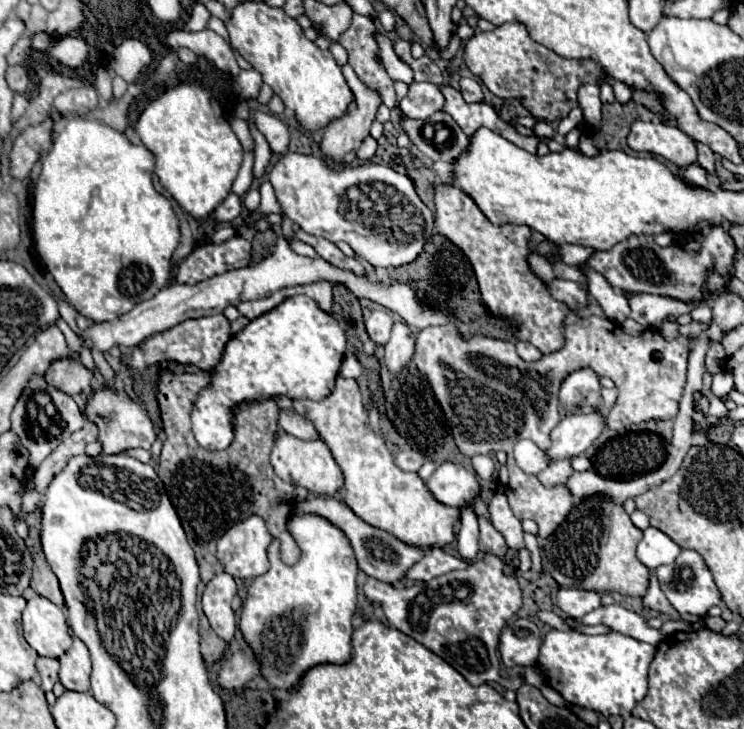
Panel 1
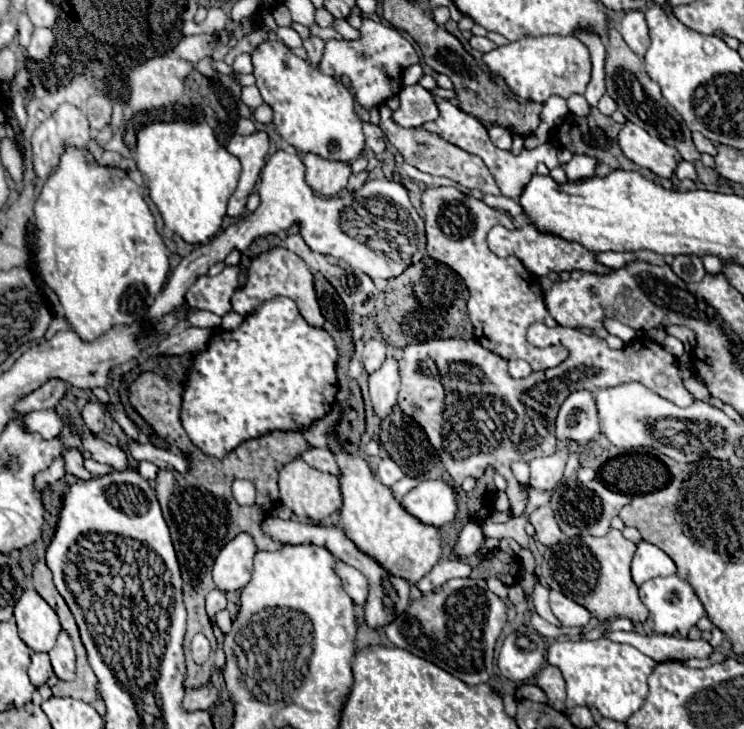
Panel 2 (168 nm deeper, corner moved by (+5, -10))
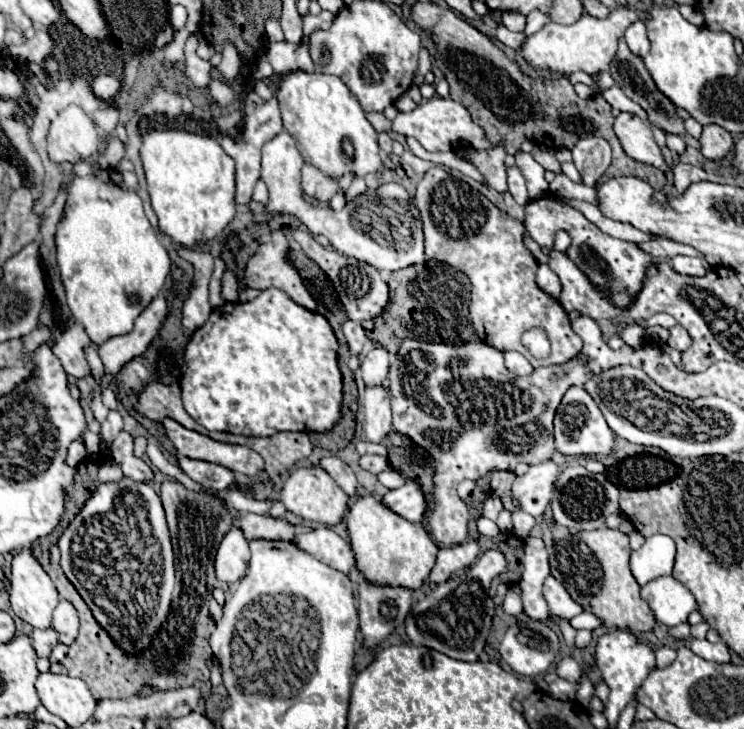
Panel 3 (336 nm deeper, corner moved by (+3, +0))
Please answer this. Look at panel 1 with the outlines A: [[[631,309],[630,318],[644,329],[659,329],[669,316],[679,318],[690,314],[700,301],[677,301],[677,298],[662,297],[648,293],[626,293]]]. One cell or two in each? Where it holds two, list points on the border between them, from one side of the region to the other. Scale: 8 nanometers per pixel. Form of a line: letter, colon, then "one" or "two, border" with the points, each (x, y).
A: one

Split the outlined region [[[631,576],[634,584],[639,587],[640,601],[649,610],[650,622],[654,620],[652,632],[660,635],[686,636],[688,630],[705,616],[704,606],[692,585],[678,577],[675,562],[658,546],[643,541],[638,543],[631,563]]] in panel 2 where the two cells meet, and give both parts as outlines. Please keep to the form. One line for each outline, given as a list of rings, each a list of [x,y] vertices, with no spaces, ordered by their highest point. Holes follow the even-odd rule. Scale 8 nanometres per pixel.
[[[641,541],[631,563],[632,581],[636,586],[645,584],[652,578],[677,574],[675,562],[658,546]]]
[[[677,574],[647,580],[645,584],[639,586],[639,595],[640,601],[649,610],[650,622],[654,620],[654,629],[651,630],[656,634],[686,636],[688,630],[705,616],[704,606],[696,596],[692,585],[682,580]]]

